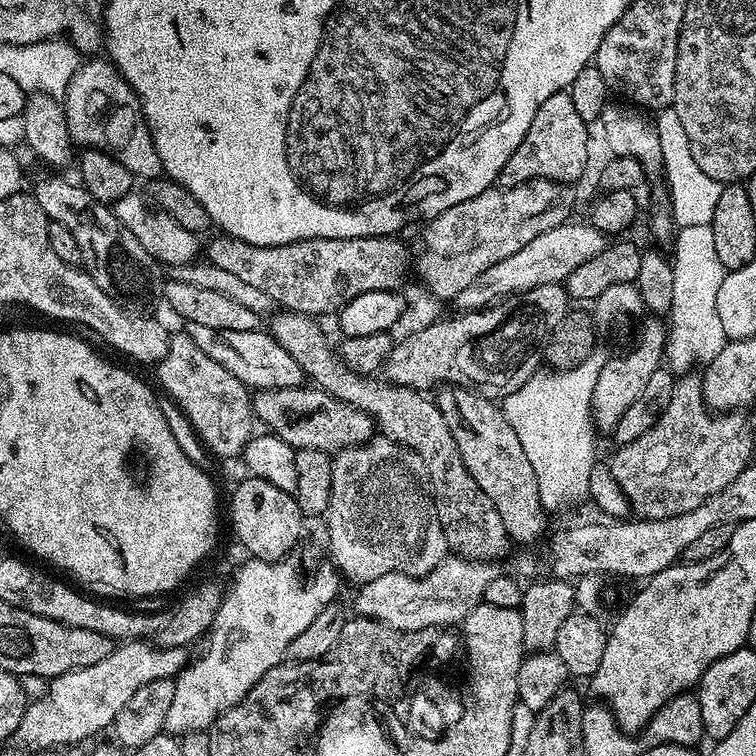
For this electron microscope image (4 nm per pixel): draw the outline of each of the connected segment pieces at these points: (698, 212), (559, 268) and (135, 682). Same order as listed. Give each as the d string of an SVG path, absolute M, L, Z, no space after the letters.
M675 107L659 109L654 123L658 130L658 142L662 142L662 169L663 179L668 179L668 192L672 195L670 207L672 210L672 222L677 229L680 228L704 228L711 225L714 218L714 210L718 207L718 197L724 189L710 174L706 174L694 162L694 154L690 150L690 142L686 138L686 130L682 130L682 121L679 120Z
M565 222L557 228L546 230L546 234L538 234L538 238L531 240L530 246L522 246L522 250L510 254L510 258L502 258L502 262L490 266L490 270L478 274L478 278L474 278L474 282L470 282L470 286L466 286L466 290L456 296L455 307L466 312L479 312L489 304L503 300L505 296L529 292L534 286L563 284L575 267L582 266L582 262L588 262L597 254L602 254L602 250L610 242L609 237L599 232L591 222L572 223Z
M129 640L120 642L113 647L102 662L97 662L95 666L82 666L73 672L67 672L61 676L51 677L47 681L48 693L41 700L36 700L27 705L22 714L22 722L18 726L14 740L22 747L29 748L32 752L40 752L43 748L52 748L55 744L59 746L80 746L91 736L96 736L100 731L111 729L112 723L116 720L118 710L126 706L126 701L134 694L134 690L139 690L141 686L146 686L146 682L158 682L159 680L170 680L180 675L183 668L190 663L188 648L161 648L155 643L143 640Z

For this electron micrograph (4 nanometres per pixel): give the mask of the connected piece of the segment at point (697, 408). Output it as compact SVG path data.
M680 376L674 386L674 394L667 404L666 410L642 434L642 438L634 438L634 442L619 445L610 459L610 467L614 474L614 482L622 490L628 500L628 507L639 519L657 520L658 518L674 518L674 514L686 514L686 510L694 510L694 506L702 506L710 494L718 494L722 486L734 482L742 470L753 463L752 428L744 417L743 411L713 413L704 400L701 377Z

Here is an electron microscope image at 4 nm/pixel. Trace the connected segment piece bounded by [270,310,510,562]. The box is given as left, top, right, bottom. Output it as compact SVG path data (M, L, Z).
M280 310L272 318L270 334L280 343L282 350L286 350L286 354L293 356L294 362L302 366L305 377L315 387L362 410L383 435L402 445L413 457L420 456L424 463L423 475L449 549L463 560L477 562L496 562L499 556L506 555L510 549L506 526L502 526L502 518L498 510L494 510L494 502L490 502L482 486L470 478L470 470L466 470L466 462L462 462L462 454L458 454L458 446L454 446L454 434L450 434L450 426L446 426L446 418L442 418L442 410L438 410L435 399L428 397L427 400L424 397L427 395L415 388L390 384L375 375L363 376L350 370L337 349L328 345L323 330L316 325L319 323L311 316Z

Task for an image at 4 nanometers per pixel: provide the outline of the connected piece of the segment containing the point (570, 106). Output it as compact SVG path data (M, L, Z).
M567 91L556 92L534 114L526 138L518 142L518 150L506 158L506 166L500 171L499 187L513 188L531 180L557 180L559 184L571 185L588 168L589 125L584 123Z

